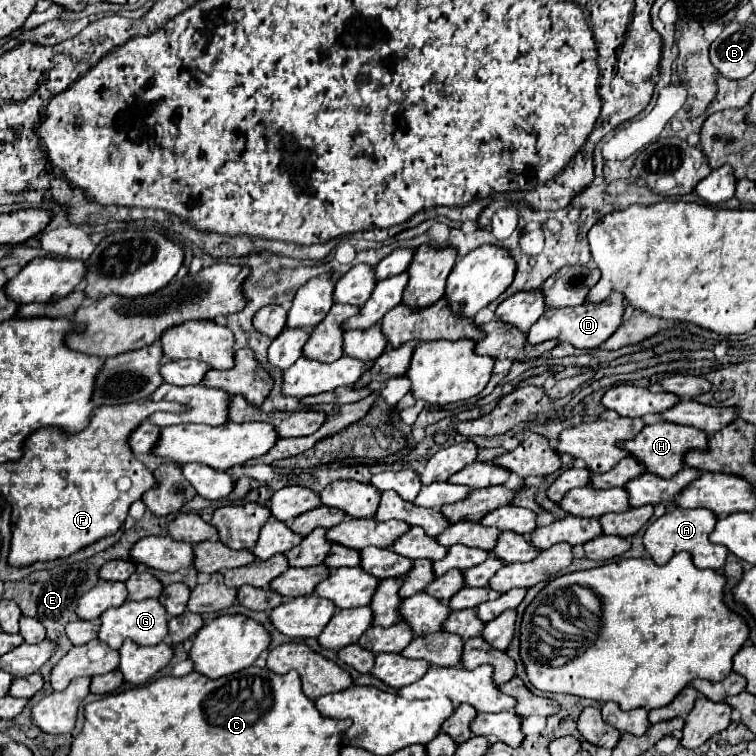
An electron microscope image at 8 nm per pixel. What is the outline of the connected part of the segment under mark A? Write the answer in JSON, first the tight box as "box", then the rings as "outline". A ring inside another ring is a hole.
{"box":[644,509,728,569],"outline":[[[674,509],[672,513],[662,515],[656,519],[644,533],[644,549],[650,555],[650,559],[658,565],[668,563],[676,553],[686,551],[692,555],[692,561],[698,569],[720,569],[726,561],[728,549],[722,545],[714,545],[708,541],[708,535],[712,533],[716,525],[716,515],[708,509]]]}

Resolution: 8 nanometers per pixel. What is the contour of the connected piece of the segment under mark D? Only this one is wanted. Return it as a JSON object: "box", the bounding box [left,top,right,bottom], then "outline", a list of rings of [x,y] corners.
{"box":[528,293,626,349],"outline":[[[612,293],[608,299],[604,299],[604,303],[586,301],[576,307],[550,307],[528,331],[528,343],[536,345],[548,339],[560,339],[572,343],[578,349],[596,349],[620,327],[624,315],[624,303],[626,299],[622,295]]]}

